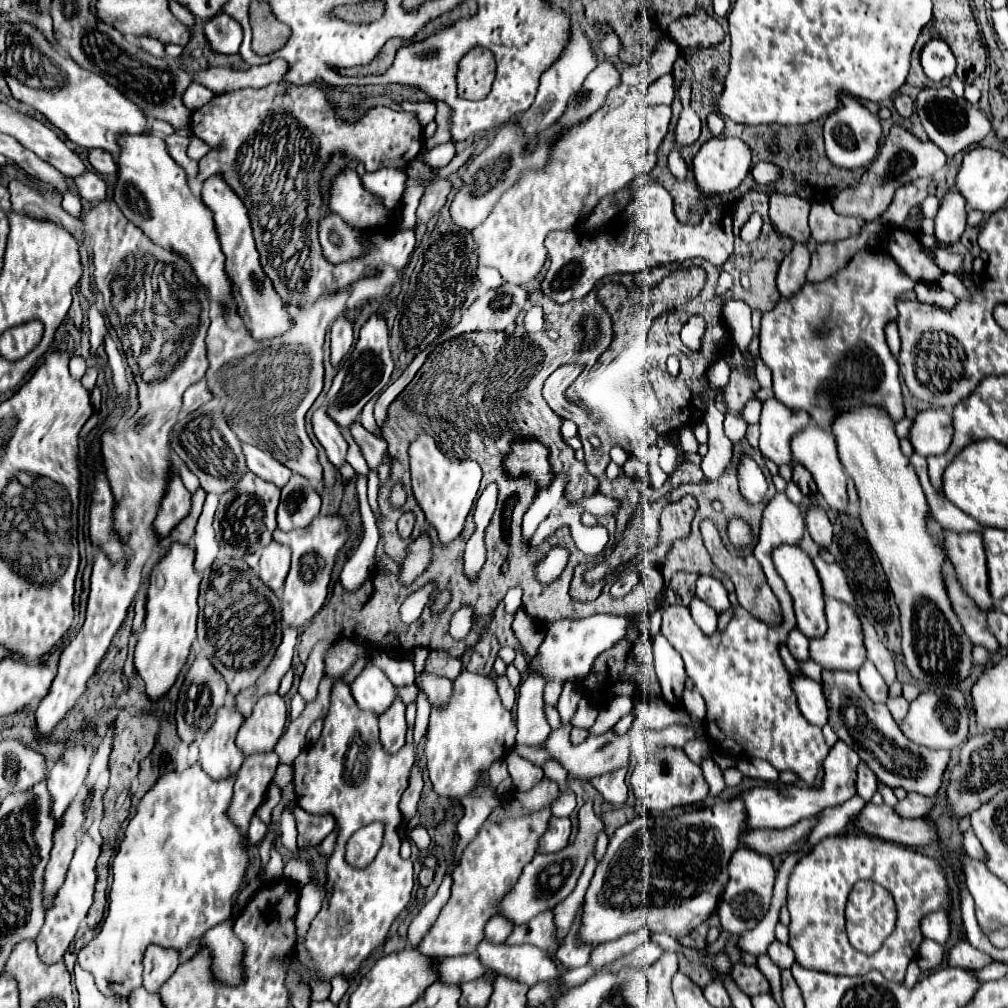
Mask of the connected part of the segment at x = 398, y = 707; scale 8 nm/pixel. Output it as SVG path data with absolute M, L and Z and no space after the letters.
M394 701L392 707L380 715L380 743L388 753L400 751L406 737L406 719L404 719L404 703Z

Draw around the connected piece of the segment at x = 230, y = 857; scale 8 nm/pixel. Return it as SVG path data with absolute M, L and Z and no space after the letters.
M190 767L184 773L164 773L156 785L142 797L136 815L130 819L126 831L124 831L124 841L120 843L120 851L112 861L112 889L110 889L110 903L108 903L108 913L104 917L104 921L100 923L100 931L94 935L94 939L80 949L78 953L78 965L86 971L90 971L96 979L98 989L108 995L108 997L128 997L132 993L132 989L142 987L142 959L144 959L144 949L148 949L148 945L160 945L166 949L182 949L186 947L186 943L192 937L198 937L200 933L204 933L206 929L224 923L226 919L230 919L230 911L232 911L232 895L240 889L242 879L246 875L248 869L248 837L244 833L240 833L236 829L236 825L232 825L232 819L228 817L228 805L232 803L232 787L234 787L234 779L226 779L226 781L214 781L210 779L202 769Z

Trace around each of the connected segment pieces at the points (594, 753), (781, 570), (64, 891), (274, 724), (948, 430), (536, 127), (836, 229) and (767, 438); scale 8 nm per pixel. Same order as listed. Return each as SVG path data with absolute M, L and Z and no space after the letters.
M564 725L558 731L552 731L548 741L544 743L544 749L532 749L532 747L514 745L514 753L524 757L524 759L530 759L534 765L542 765L548 757L554 757L564 765L564 769L570 775L578 775L578 777L586 777L586 779L592 779L592 777L598 777L602 773L628 767L630 753L632 753L632 739L634 739L630 731L624 733L624 735L616 735L610 729L610 731L602 733L602 735L590 735L582 745L572 745L570 743L570 731L571 725Z
M780 545L772 553L774 567L778 575L784 579L792 599L794 599L794 611L796 611L796 621L798 629L808 637L808 639L820 639L824 637L828 625L826 625L826 615L824 615L824 591L822 591L822 581L818 577L818 571L810 559L810 555L802 547L794 545Z
M82 835L80 845L74 851L72 863L68 867L66 873L66 881L58 891L56 903L52 909L46 911L46 923L36 939L38 945L38 955L44 963L58 963L62 959L62 955L66 953L70 941L74 939L78 925L82 923L82 919L86 917L90 905L92 905L92 895L94 895L94 883L96 883L96 859L100 855L98 845L90 839L90 835Z
M278 693L264 695L254 705L252 715L244 719L236 745L244 751L244 755L272 751L278 743L286 723L286 705Z
M926 409L914 417L910 441L916 453L930 457L942 455L952 443L952 415L944 409Z
M570 23L568 43L566 43L562 55L542 73L536 101L534 101L532 107L518 119L518 123L524 127L524 131L526 131L528 135L536 135L536 133L544 131L546 127L550 127L550 125L564 113L568 99L582 87L584 79L588 77L588 73L594 71L596 65L598 65L598 57L596 57L594 49L590 47L590 39L586 37L586 33L580 29L578 23Z
M812 203L810 209L810 231L816 243L836 241L852 237L860 231L864 219L860 217L842 217L834 213L830 203Z
M766 399L760 415L760 453L776 465L792 463L790 437L802 431L808 423L808 411L794 411L776 399Z

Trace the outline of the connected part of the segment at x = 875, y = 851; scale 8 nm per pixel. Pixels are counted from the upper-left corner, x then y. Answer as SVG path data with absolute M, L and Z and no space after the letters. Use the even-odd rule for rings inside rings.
M856 833L822 839L814 851L794 867L786 905L790 911L790 947L802 967L848 977L878 969L888 981L902 983L908 963L916 957L918 947L924 941L920 929L922 919L934 911L948 911L952 905L952 891L946 881L946 871L936 859L930 859L916 849ZM860 879L870 879L888 889L898 911L894 933L872 957L852 949L846 933L846 902L854 883Z

